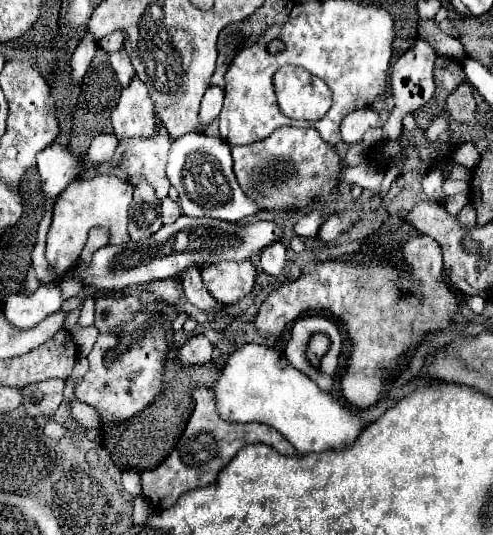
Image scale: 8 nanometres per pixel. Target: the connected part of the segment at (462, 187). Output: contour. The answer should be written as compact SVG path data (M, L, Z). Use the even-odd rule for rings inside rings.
M445 179L443 189L445 189L447 197L453 197L455 193L465 193L465 195L471 193L471 185L469 185L469 181L453 181L453 179Z

